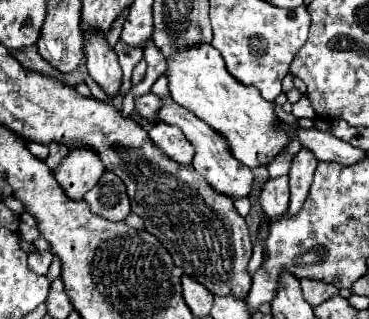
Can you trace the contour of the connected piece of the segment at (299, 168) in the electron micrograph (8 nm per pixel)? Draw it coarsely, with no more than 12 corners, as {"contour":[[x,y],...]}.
{"contour":[[307,149],[293,159],[291,203],[275,219],[295,217],[311,189],[317,159]]}

